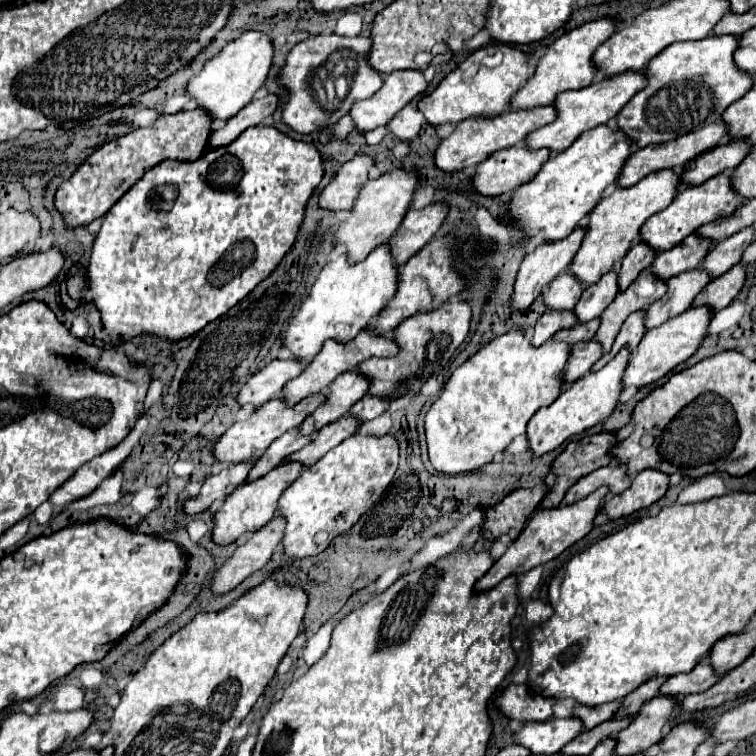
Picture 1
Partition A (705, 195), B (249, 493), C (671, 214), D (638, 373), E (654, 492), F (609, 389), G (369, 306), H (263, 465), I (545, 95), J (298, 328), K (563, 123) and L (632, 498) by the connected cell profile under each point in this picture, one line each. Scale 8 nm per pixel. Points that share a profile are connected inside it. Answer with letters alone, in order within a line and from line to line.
A C
B
D
E L
F
G J
H
I
K

